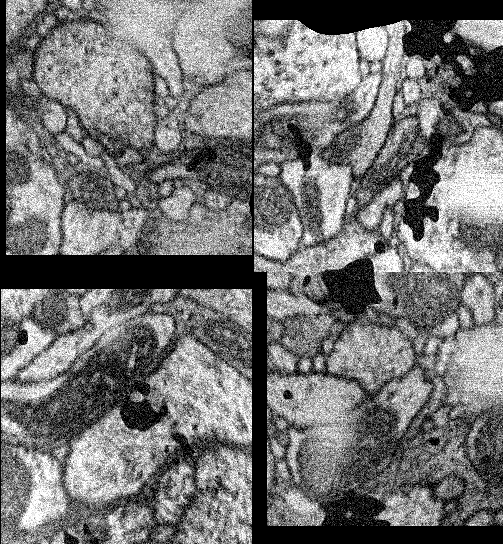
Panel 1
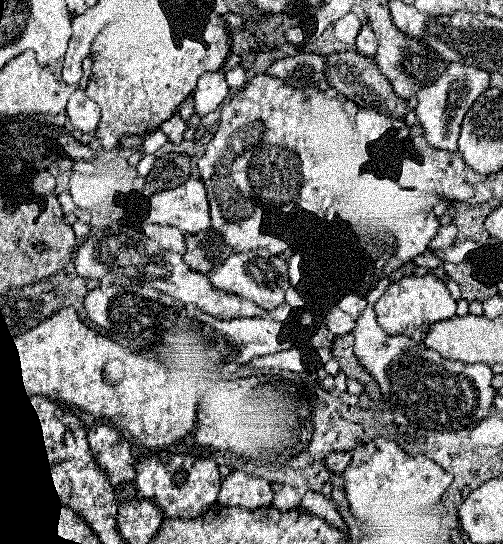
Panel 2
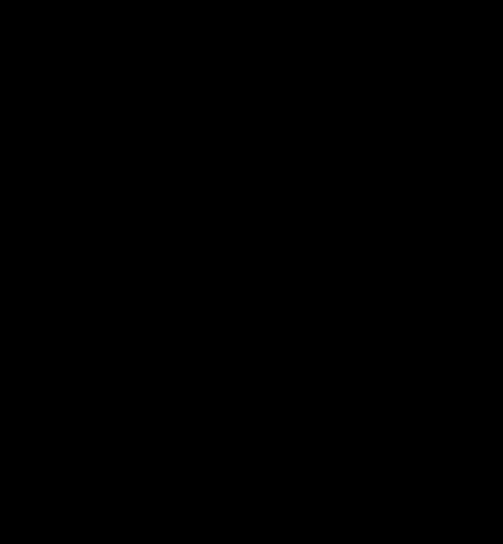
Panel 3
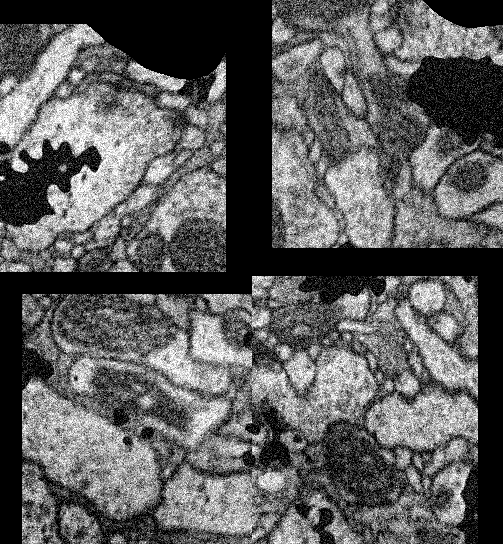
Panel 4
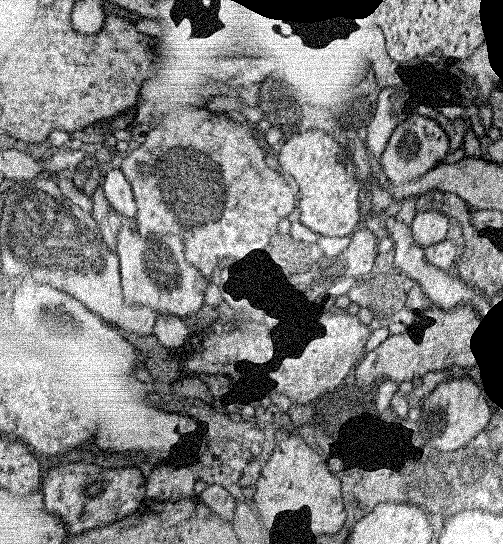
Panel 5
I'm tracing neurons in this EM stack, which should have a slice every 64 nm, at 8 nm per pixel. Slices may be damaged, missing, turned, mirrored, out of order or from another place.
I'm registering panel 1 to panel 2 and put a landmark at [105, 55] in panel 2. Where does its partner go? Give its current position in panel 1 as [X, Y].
[141, 76]

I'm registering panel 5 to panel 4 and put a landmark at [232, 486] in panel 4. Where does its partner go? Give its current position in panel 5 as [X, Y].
[178, 416]

